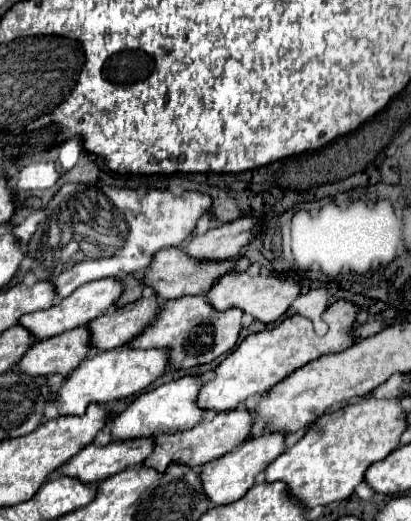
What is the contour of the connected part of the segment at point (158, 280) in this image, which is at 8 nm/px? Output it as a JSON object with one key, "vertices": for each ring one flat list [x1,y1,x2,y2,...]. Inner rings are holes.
{"vertices":[[169,247,169,249,163,249,155,255,149,271,143,277,143,283,153,287,155,293,165,301,179,299,179,297,185,297,185,295,203,295,213,287,215,279,219,279,227,273,233,273,235,263,237,263,235,259,227,259,223,263,207,263,207,261,201,261,201,259,191,259,179,247]]}

